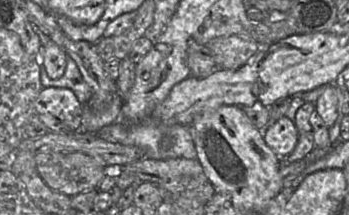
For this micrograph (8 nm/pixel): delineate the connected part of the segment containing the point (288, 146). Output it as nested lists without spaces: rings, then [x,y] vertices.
[[[284,116],[263,129],[263,138],[267,146],[281,159],[292,153],[298,142],[299,132],[294,122]]]

